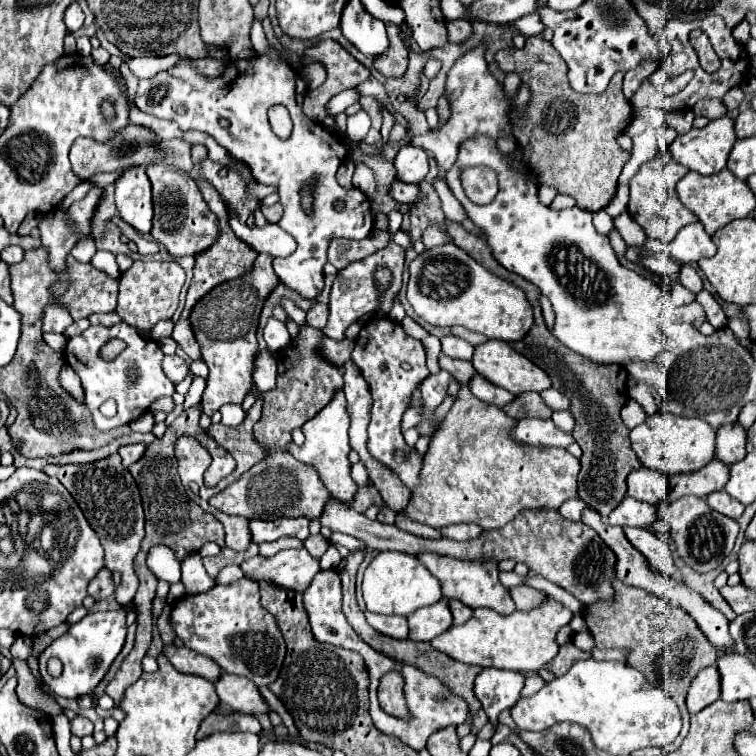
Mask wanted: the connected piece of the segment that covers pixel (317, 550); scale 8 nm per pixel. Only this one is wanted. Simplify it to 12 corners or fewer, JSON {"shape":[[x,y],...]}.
{"shape":[[309,535],[305,549],[315,557],[327,551],[329,541],[323,535]]}

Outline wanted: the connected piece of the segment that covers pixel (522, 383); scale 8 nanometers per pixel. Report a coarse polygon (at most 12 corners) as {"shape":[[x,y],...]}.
{"shape":[[505,341],[475,347],[473,367],[513,395],[545,391],[547,373]]}

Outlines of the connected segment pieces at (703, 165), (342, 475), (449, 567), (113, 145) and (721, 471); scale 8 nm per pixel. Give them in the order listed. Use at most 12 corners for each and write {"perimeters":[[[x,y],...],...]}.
{"perimeters":[[[723,115],[679,135],[673,159],[701,175],[725,167],[735,141]],[[341,391],[301,427],[297,461],[313,465],[327,491],[351,499],[347,401]],[[419,553],[445,599],[515,611],[497,563]],[[129,123],[105,143],[75,139],[73,173],[151,165],[165,159],[155,131]],[[717,459],[695,473],[669,477],[669,499],[707,497],[729,481]]]}

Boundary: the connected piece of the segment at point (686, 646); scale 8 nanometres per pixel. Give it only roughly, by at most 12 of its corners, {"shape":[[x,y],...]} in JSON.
{"shape":[[613,579],[613,603],[585,607],[599,649],[675,699],[717,649],[683,609]]}

